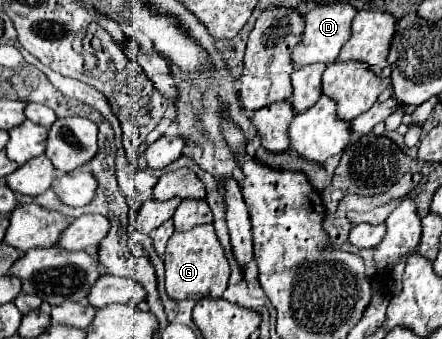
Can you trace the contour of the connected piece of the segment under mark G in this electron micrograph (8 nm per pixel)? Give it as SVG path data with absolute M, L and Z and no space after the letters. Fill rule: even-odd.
M199 224L187 232L173 232L165 250L165 288L175 300L185 298L221 298L229 282L229 260L215 236L213 224Z

